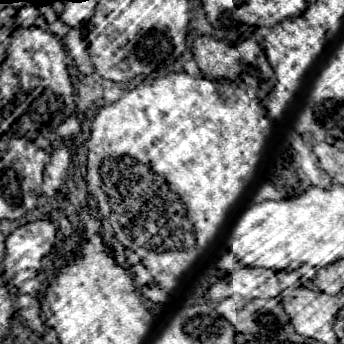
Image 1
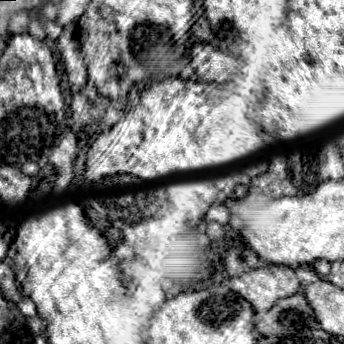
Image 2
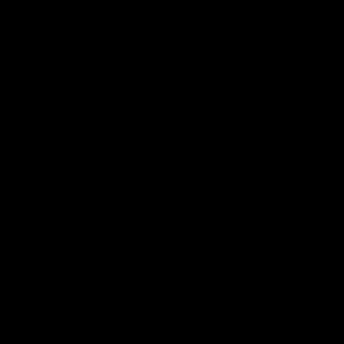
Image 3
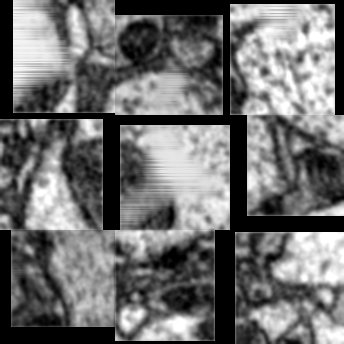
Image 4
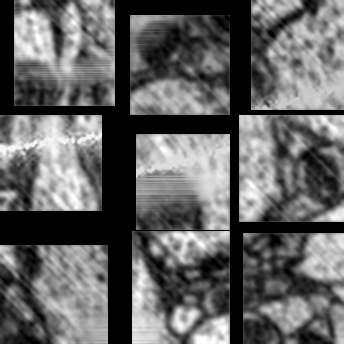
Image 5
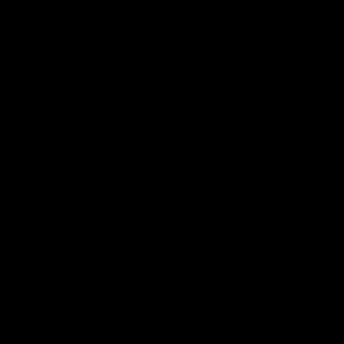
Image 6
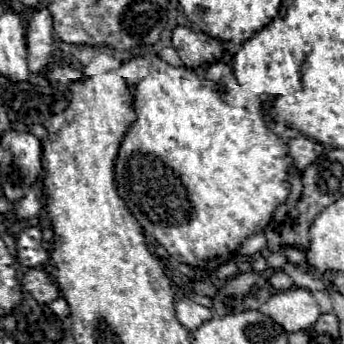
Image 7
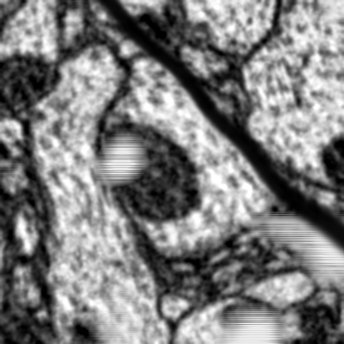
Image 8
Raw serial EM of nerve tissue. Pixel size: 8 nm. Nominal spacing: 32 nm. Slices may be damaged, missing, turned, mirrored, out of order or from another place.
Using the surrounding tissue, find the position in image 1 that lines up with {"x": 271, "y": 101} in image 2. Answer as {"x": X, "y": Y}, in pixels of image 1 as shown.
{"x": 280, "y": 90}

